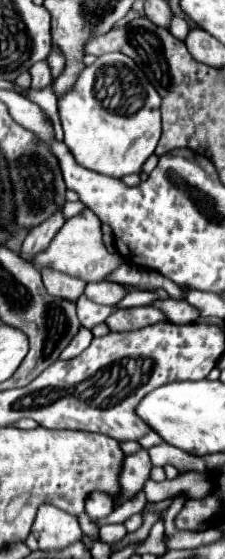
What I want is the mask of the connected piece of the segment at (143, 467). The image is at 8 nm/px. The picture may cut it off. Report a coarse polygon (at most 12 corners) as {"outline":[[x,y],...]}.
{"outline":[[147,451],[127,455],[121,471],[121,497],[141,491],[151,471]]}

